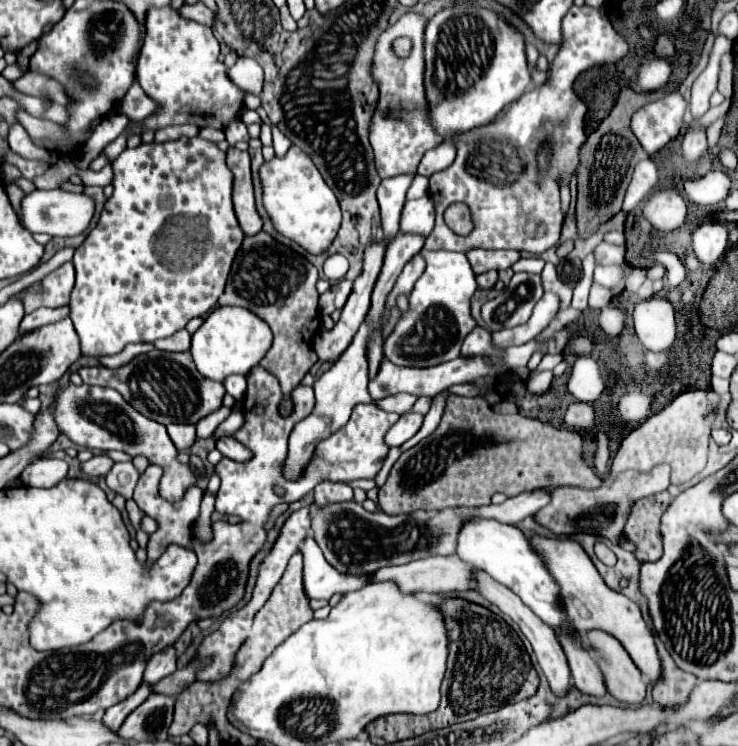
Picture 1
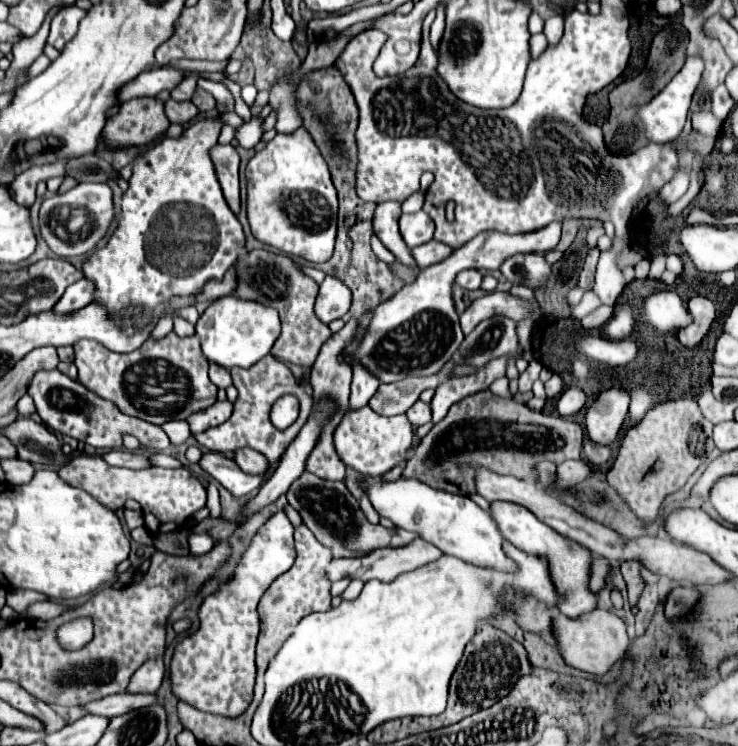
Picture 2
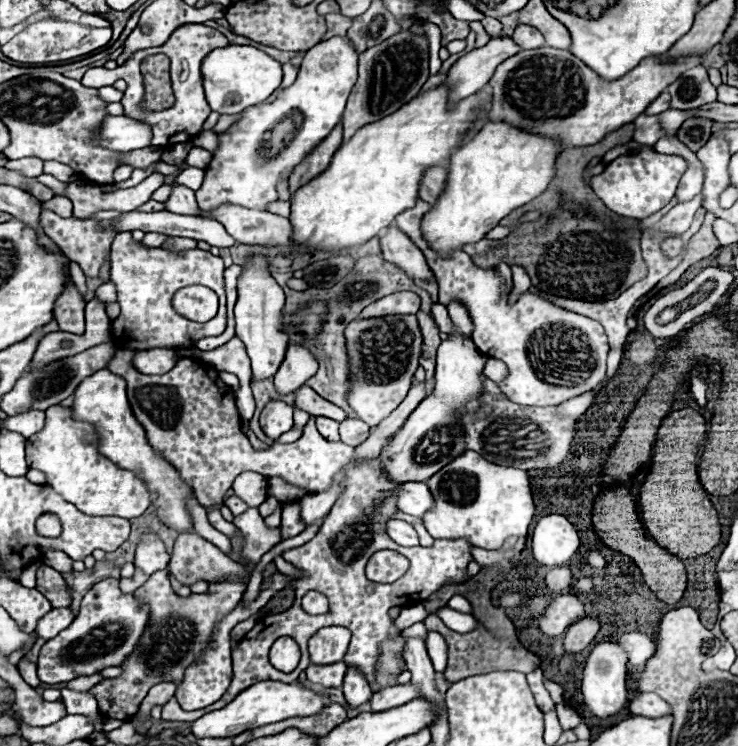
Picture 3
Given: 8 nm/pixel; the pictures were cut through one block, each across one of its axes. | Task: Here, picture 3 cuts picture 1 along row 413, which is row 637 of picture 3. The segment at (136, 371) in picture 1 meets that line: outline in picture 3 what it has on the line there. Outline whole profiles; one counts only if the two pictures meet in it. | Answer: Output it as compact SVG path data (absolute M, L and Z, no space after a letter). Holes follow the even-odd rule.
M167 568L154 572L146 584L134 592L134 596L150 608L148 626L132 658L124 660L120 666L122 674L118 678L106 678L90 688L90 694L98 700L98 708L106 718L126 720L134 716L148 690L158 682L174 682L176 686L182 684L188 664L194 664L194 660L204 654L214 626L236 608L246 590L240 582L218 582L210 584L210 594L190 594L182 598L172 592L169 575Z

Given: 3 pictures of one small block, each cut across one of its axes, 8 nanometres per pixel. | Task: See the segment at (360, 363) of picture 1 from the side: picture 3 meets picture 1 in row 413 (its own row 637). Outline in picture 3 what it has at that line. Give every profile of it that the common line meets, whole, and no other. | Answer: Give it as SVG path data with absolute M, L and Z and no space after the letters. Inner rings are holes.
M320 628L310 640L308 640L308 650L310 650L310 660L312 664L334 664L344 658L348 652L352 632L348 628Z

